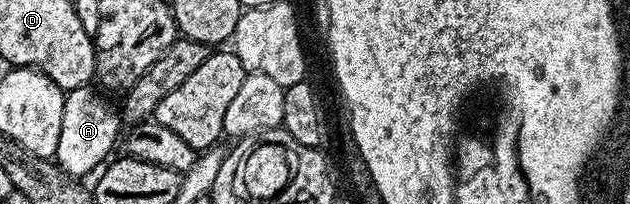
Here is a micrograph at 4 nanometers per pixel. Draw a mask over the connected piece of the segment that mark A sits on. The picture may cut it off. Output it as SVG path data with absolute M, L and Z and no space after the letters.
M84 85L78 89L71 89L65 93L65 106L63 107L63 127L59 127L59 147L55 160L70 177L84 178L84 173L89 173L93 168L106 164L109 152L117 141L117 132L122 132L123 121L115 110L109 106L109 101L104 92Z

